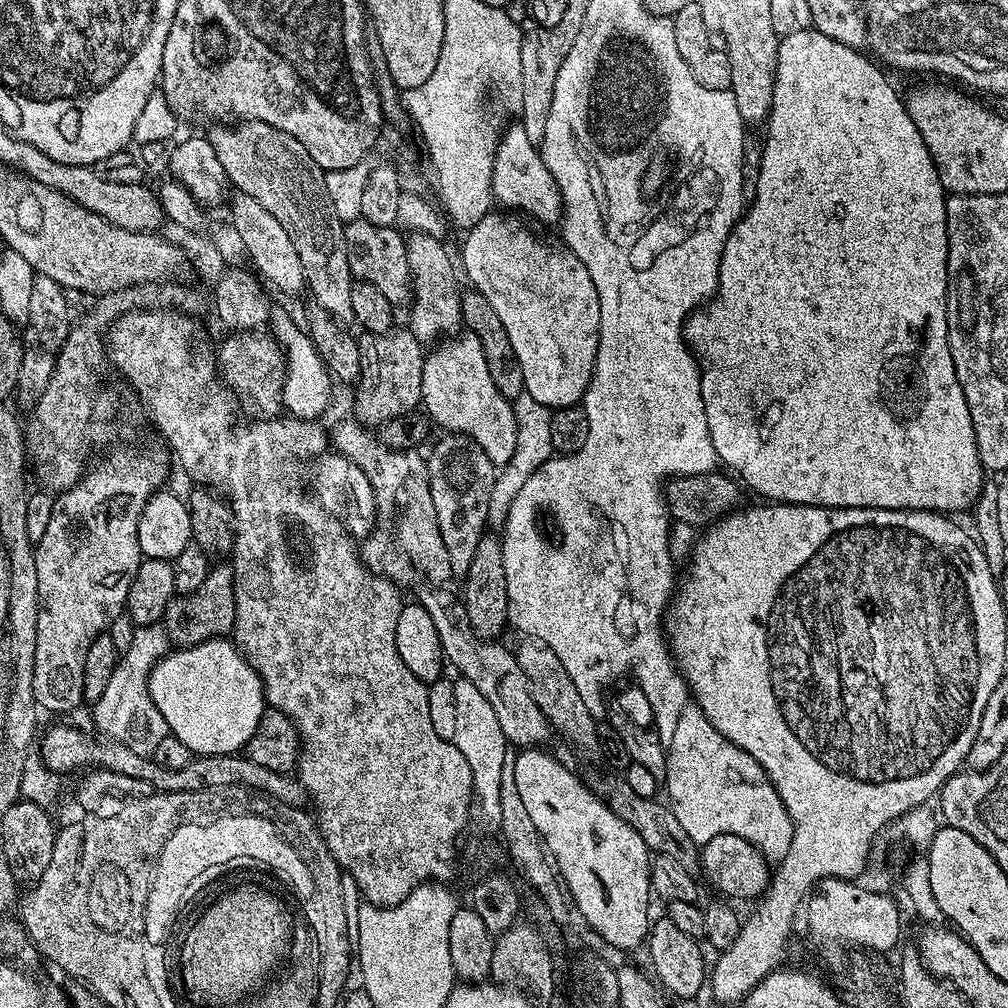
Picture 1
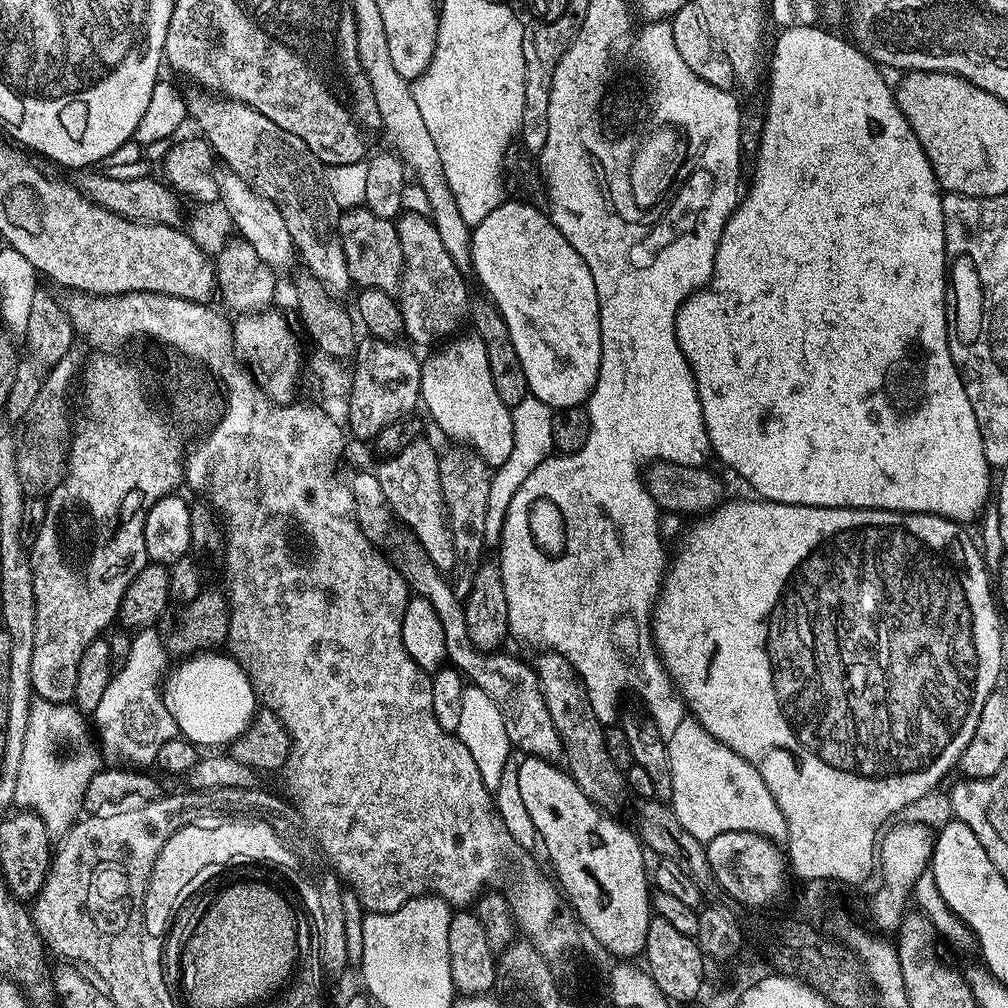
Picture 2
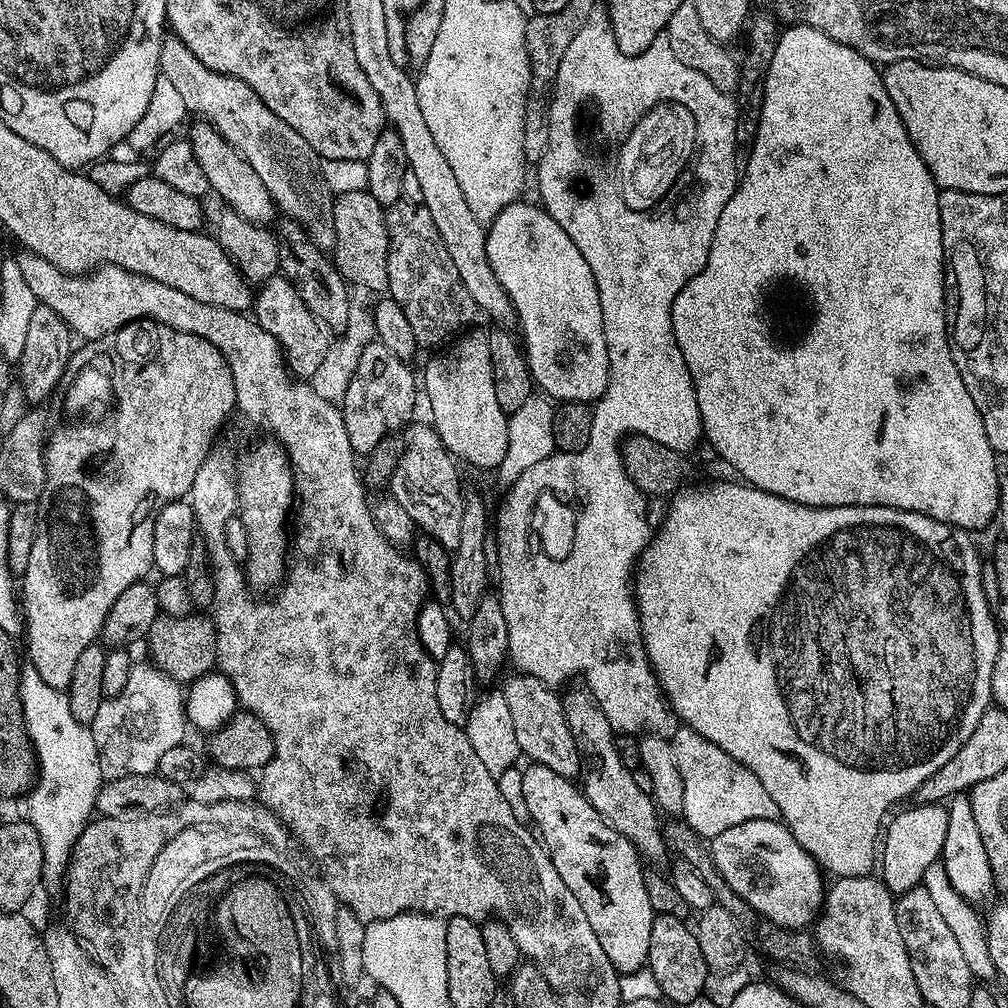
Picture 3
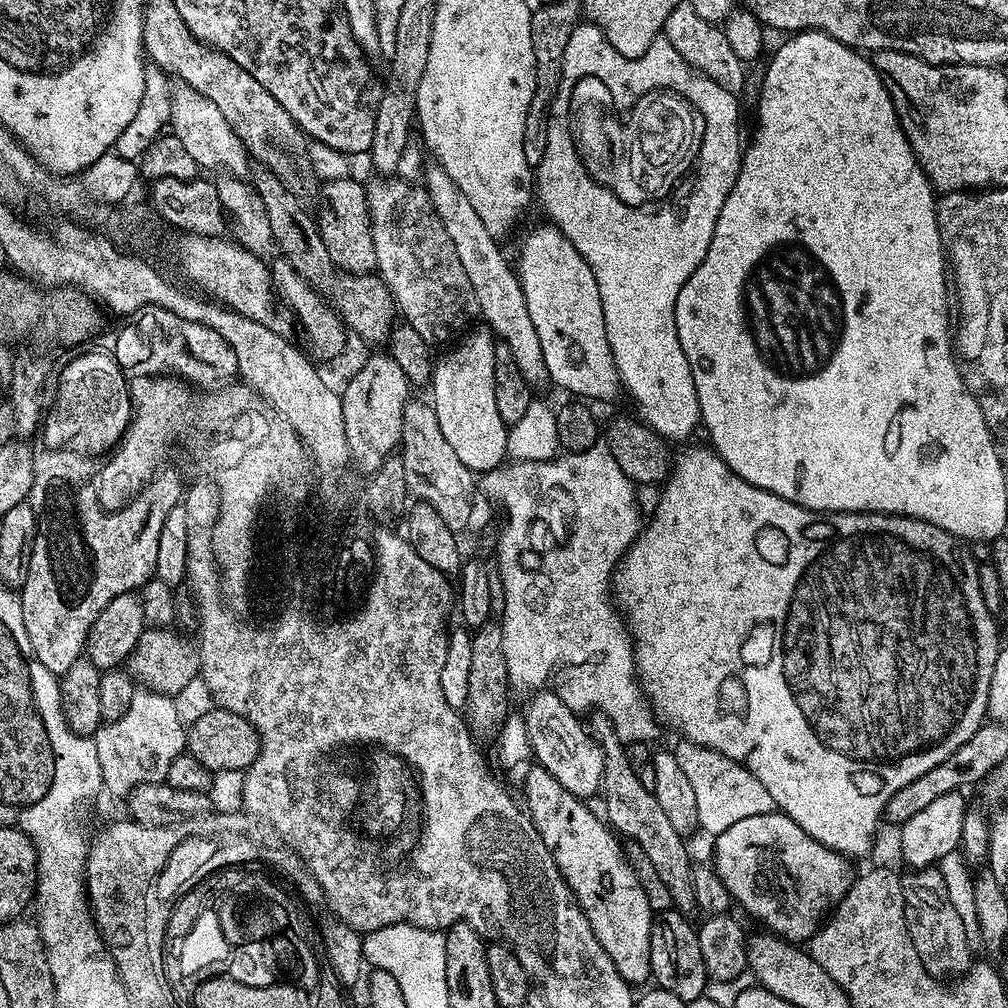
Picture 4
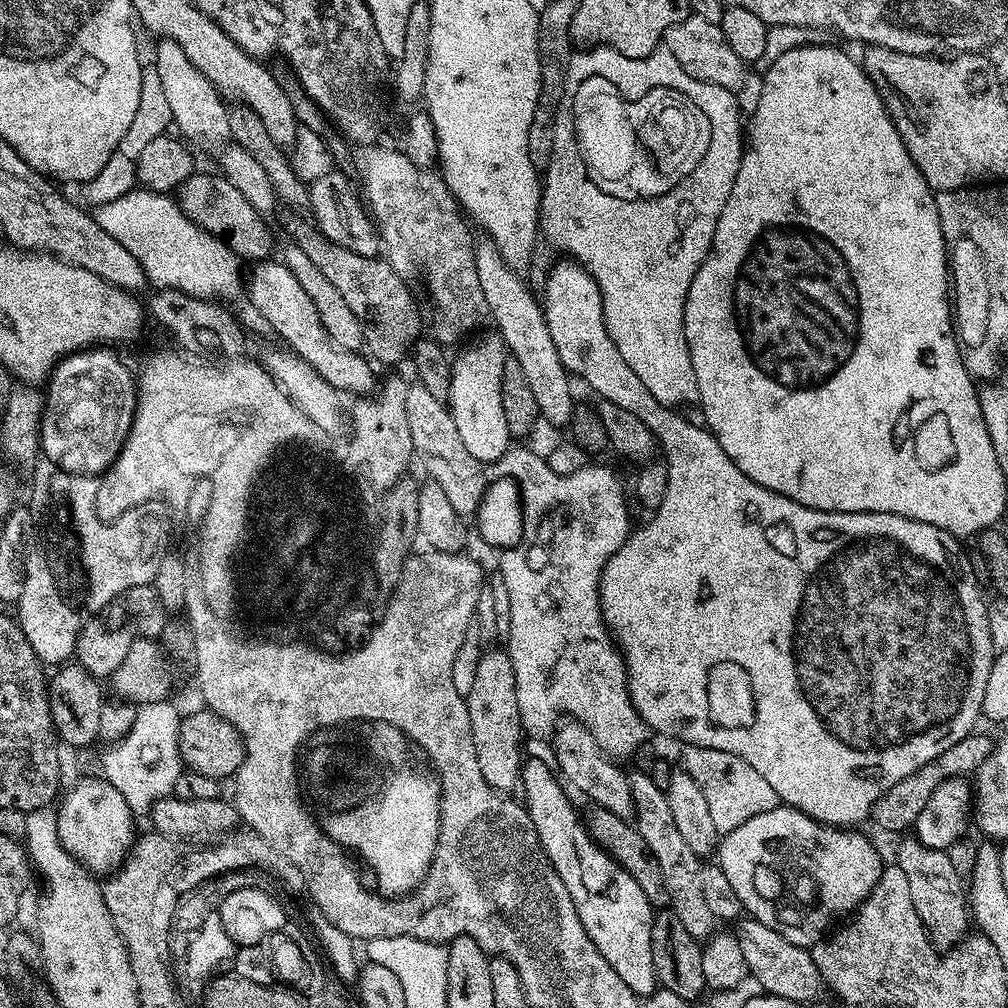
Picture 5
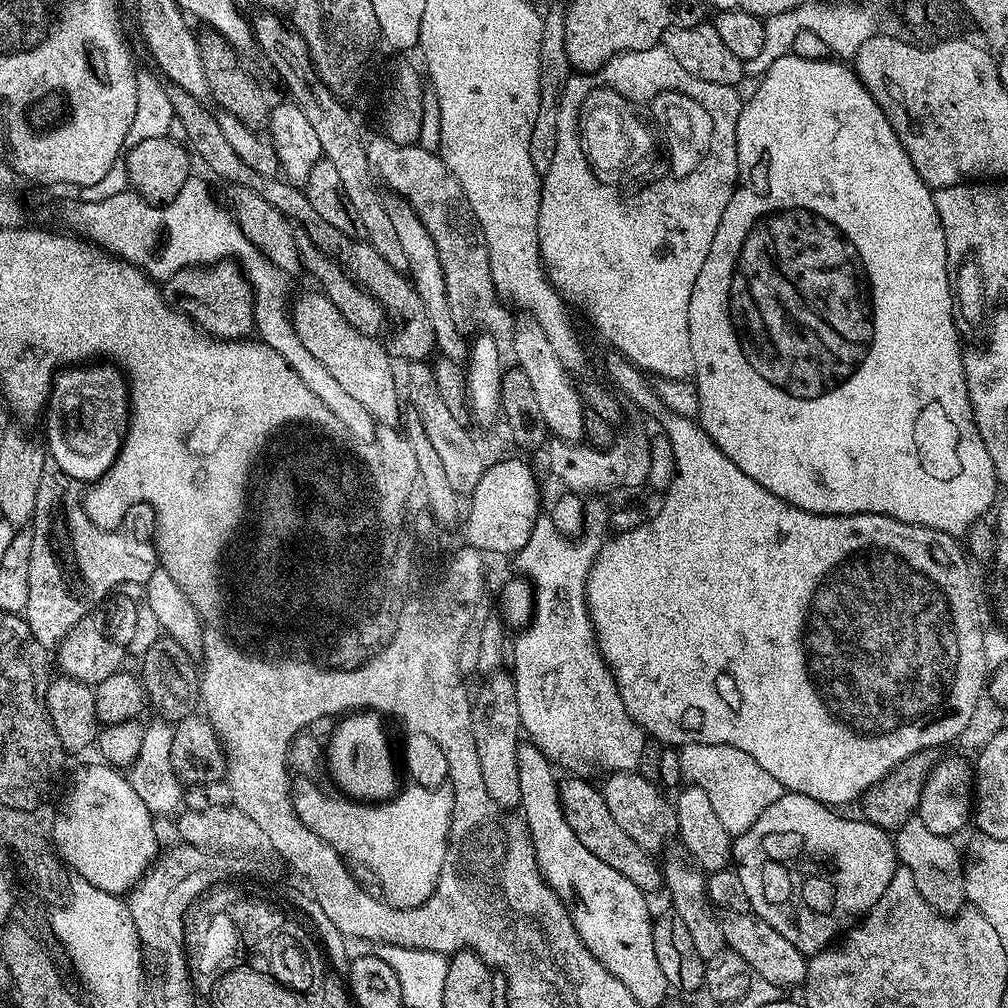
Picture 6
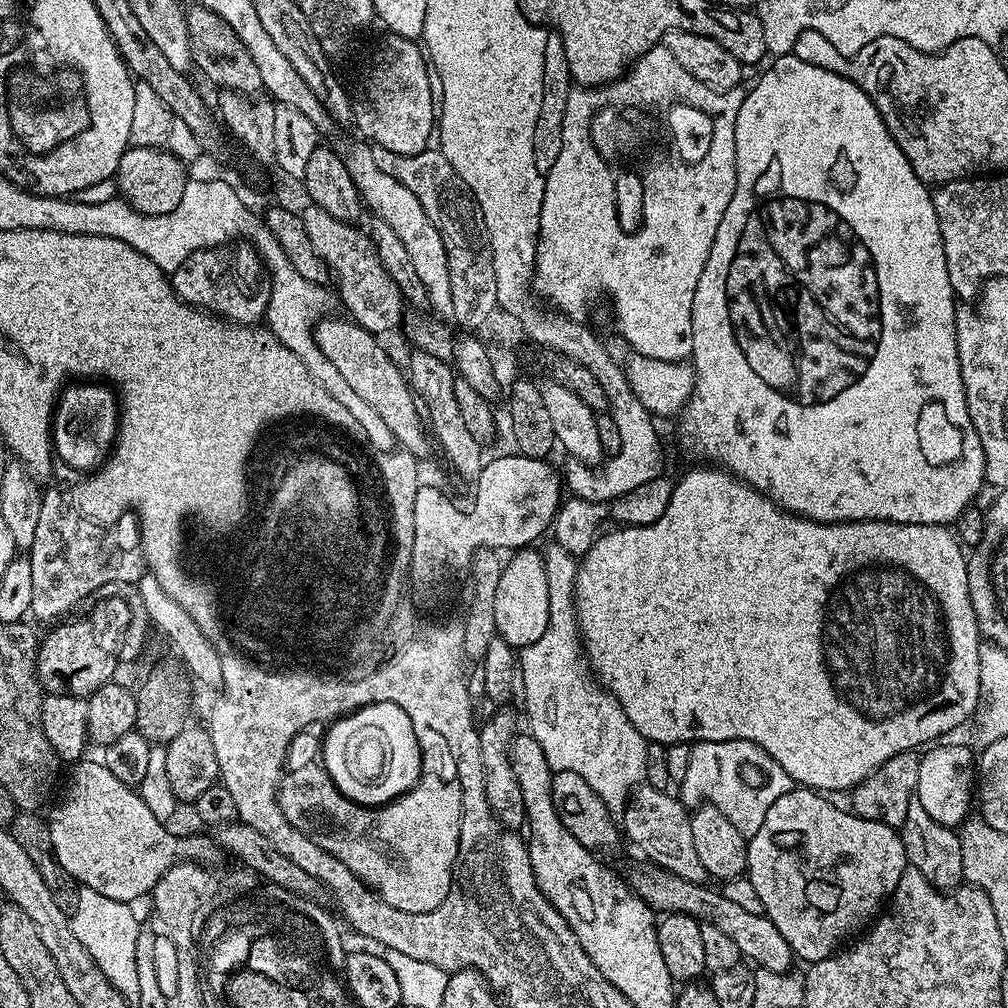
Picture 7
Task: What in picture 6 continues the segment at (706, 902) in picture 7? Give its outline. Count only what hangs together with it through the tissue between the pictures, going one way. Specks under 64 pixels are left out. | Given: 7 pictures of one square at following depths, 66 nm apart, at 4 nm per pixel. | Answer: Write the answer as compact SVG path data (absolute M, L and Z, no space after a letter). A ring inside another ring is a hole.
M750 910L747 912L725 911L719 917L719 922L722 926L725 945L731 951L742 954L742 958L746 958L746 962L759 979L770 982L782 990L788 990L795 984L796 987L803 985L804 979L808 976L808 960L804 953L798 950L798 946L782 938L782 934L778 934L778 930L770 926L770 922L762 922L762 918L758 918Z

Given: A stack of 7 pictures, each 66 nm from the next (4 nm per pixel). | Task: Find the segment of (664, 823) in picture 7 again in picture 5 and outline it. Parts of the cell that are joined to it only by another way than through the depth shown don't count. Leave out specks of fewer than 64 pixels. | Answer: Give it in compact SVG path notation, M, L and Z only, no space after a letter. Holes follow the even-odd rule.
M564 716L555 723L553 734L554 756L561 777L570 786L572 784L580 793L594 801L597 807L627 819L634 810L628 779L609 754L598 746L597 740L590 734L588 728L579 720Z

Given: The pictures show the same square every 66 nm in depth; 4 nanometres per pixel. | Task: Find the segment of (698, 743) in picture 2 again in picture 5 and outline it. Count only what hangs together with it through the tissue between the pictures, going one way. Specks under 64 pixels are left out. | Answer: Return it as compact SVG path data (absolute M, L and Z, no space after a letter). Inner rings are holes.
M687 745L684 751L683 771L698 782L710 810L710 819L714 821L717 833L723 834L742 826L754 814L766 814L766 810L781 807L778 794L770 787L770 782L750 766L741 756L730 754L726 750L710 750L702 746Z

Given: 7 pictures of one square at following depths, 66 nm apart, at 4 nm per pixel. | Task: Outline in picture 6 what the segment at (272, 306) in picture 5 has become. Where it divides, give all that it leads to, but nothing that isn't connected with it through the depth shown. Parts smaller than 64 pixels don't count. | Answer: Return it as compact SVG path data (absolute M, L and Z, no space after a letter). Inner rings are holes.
M323 291L304 292L300 297L293 299L290 304L290 315L294 334L298 336L300 342L314 357L318 358L330 375L350 394L355 401L360 402L362 406L370 413L375 423L380 426L392 426L401 419L402 392L398 387L396 389L396 376L392 373L393 361L390 359L387 351L376 336L367 336L365 332L359 332L354 325L349 324L340 312L328 301L328 297Z

